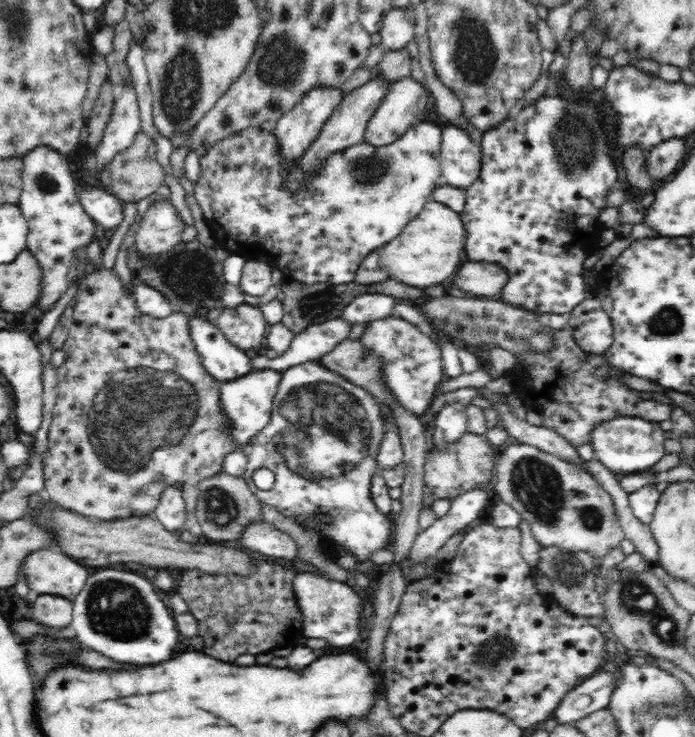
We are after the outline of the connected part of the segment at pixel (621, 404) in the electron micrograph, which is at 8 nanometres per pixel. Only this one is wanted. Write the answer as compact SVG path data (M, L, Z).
M565 326L561 329L553 329L550 328L550 343L552 343L552 348L550 350L526 350L526 352L520 352L520 354L514 354L516 357L516 364L514 364L514 368L512 370L508 370L505 373L506 377L510 377L510 379L514 379L514 391L513 394L516 395L526 406L527 410L535 410L539 412L542 416L542 424L541 426L544 428L554 430L554 433L558 433L563 440L566 440L571 444L573 448L581 447L581 446L589 446L592 444L592 436L591 432L600 424L600 422L609 421L613 418L621 417L622 415L626 417L638 417L643 418L648 421L656 421L656 422L664 422L664 420L668 420L670 418L670 414L672 414L672 409L670 409L670 405L661 404L656 401L656 399L644 399L640 396L640 391L634 390L630 388L623 380L624 375L630 375L624 373L623 370L616 369L615 366L611 364L611 362L607 362L603 355L600 354L591 354L584 350L573 337L571 328L569 326Z

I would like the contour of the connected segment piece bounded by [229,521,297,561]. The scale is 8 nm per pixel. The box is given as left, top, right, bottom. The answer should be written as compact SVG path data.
M266 521L250 523L241 537L229 544L253 551L259 556L273 556L284 561L291 561L297 557L297 544L292 537Z

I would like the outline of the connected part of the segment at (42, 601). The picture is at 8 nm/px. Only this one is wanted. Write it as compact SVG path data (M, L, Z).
M51 594L32 596L31 606L34 621L52 629L69 629L72 622L73 606L67 598Z

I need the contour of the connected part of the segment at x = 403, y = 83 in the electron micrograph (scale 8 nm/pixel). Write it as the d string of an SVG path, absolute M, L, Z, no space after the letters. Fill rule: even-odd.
M411 76L394 81L389 86L388 96L382 100L380 108L372 115L363 141L373 146L384 146L394 142L396 138L406 133L410 126L415 125L417 115L426 111L427 105L432 103L431 95L423 83L414 80Z

